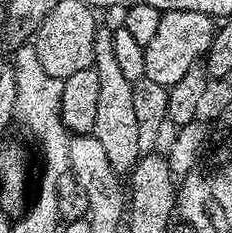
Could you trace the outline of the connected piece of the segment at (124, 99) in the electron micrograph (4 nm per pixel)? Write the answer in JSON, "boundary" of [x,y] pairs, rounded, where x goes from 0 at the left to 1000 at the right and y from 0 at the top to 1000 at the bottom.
{"boundary":[[[457,116],[427,120],[414,150],[414,219],[397,292],[431,322],[431,395],[414,459],[414,528],[401,588],[448,627],[466,700],[513,751],[556,747],[612,670],[603,648],[603,545],[586,532],[586,472],[569,464],[578,352],[534,339],[517,288],[500,275],[500,232],[483,202],[487,137]]]}

